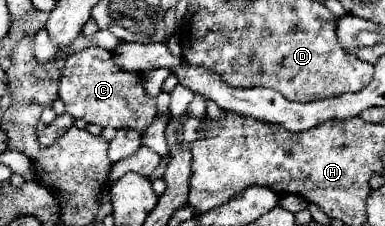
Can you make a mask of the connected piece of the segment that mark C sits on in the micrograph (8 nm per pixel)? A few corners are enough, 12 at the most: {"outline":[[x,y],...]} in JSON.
{"outline":[[90,47],[66,59],[68,115],[144,133],[156,117],[142,75]]}

